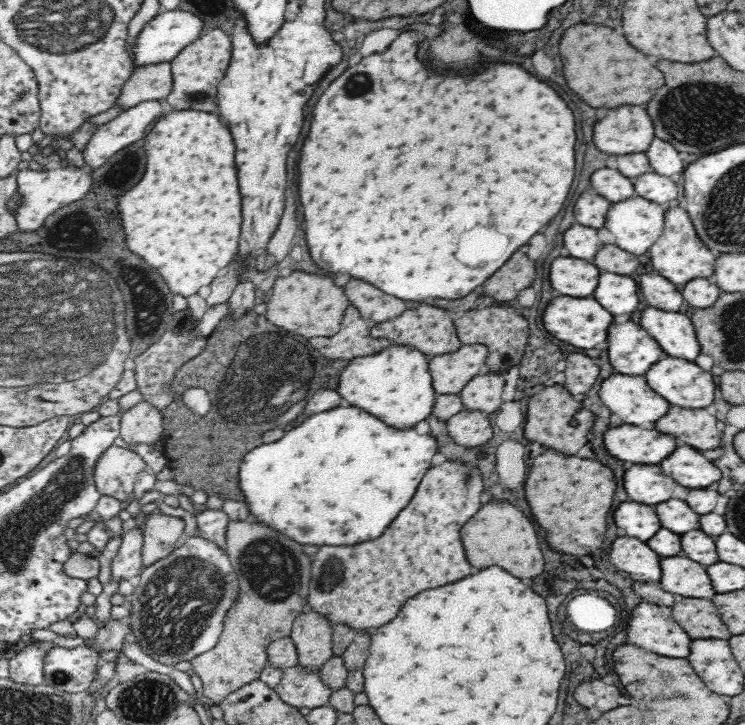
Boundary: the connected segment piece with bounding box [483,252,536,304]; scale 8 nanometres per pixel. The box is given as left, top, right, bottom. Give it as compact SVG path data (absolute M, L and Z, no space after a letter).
M516 252L496 274L484 282L483 291L491 296L496 304L516 299L520 290L528 288L536 278L536 266L526 254Z

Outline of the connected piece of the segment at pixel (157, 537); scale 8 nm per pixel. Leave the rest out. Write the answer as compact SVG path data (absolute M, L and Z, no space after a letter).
M165 514L147 516L141 527L143 566L151 566L154 562L166 558L185 537L184 521Z

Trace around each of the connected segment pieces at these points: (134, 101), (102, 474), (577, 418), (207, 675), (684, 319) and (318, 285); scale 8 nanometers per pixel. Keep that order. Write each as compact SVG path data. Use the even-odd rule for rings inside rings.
M154 64L134 70L123 84L114 106L122 111L146 101L164 101L172 88L170 64Z
M109 446L95 466L94 480L99 493L113 496L125 504L133 498L136 474L144 460L128 448Z
M563 384L545 387L535 396L528 398L527 405L523 435L530 442L540 442L546 448L554 448L564 454L576 454L586 444L586 434L594 424L594 414L586 412L580 402L572 400L571 393L564 390Z
M254 520L229 521L226 529L224 549L239 580L239 597L226 613L218 644L212 650L199 654L190 661L191 669L202 680L203 695L210 698L212 704L217 705L241 686L260 678L262 669L268 665L266 654L268 644L291 636L296 617L306 610L312 564L312 559L302 553L304 550L300 543L274 532L272 528L262 523L256 523Z
M650 306L640 312L640 324L670 356L694 360L700 354L700 343L688 314Z
M294 271L289 277L277 278L266 300L265 320L308 340L312 337L331 337L341 329L345 310L351 305L344 294L345 291L334 286L334 282L328 278Z

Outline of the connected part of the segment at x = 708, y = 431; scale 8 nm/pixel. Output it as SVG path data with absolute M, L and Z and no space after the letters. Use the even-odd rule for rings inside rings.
M672 406L664 418L656 420L656 428L664 434L672 434L678 440L698 448L712 450L720 446L718 420L710 416L706 410L686 410ZM704 420L704 426L702 426ZM704 428L704 430L702 430Z

